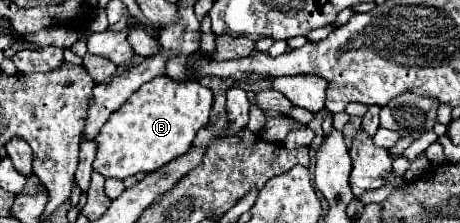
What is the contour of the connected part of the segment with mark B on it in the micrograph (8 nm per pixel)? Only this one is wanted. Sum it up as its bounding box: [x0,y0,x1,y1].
[93,76,213,178]

